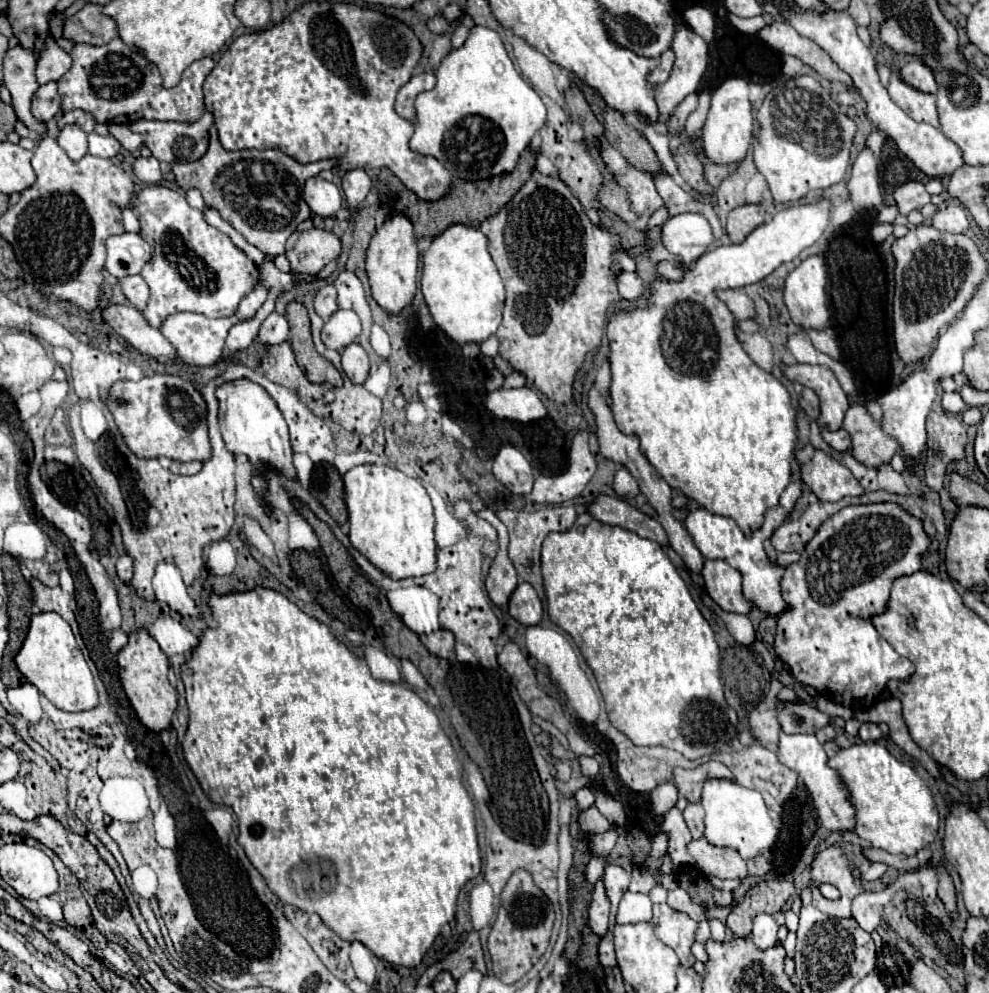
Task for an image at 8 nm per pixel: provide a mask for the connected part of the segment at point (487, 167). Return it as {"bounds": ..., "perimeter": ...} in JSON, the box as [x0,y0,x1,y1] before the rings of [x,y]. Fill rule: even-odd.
{"bounds":[409,25,545,181],"perimeter":[[[475,25],[465,45],[461,49],[453,49],[441,61],[435,77],[435,87],[431,91],[419,93],[415,99],[417,119],[409,147],[419,155],[435,157],[451,173],[451,177],[463,181],[481,181],[495,175],[511,173],[533,135],[545,123],[545,105],[533,91],[533,87],[515,69],[499,35],[489,27]]]}

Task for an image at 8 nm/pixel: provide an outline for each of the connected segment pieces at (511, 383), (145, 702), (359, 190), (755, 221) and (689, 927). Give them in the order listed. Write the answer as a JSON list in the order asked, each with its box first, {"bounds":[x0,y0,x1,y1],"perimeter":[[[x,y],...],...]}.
[{"bounds":[505,373,527,389],"perimeter":[[[511,373],[509,377],[505,377],[505,387],[511,387],[511,389],[519,389],[519,387],[527,387],[527,377],[523,373]]]},{"bounds":[117,631,177,733],"perimeter":[[[147,631],[129,635],[129,643],[117,655],[117,663],[119,663],[119,677],[123,683],[123,689],[131,701],[137,717],[141,719],[141,723],[155,733],[169,729],[173,713],[177,709],[177,691],[173,689],[173,685],[167,679],[169,661],[165,657],[165,653],[161,653],[157,641],[153,641],[153,637]]]},{"bounds":[343,169,373,207],"perimeter":[[[363,169],[347,171],[343,175],[343,193],[345,193],[349,207],[359,207],[365,201],[371,185],[373,185],[371,177]]]},{"bounds":[727,205,765,243],"perimeter":[[[741,205],[727,217],[727,235],[733,243],[741,243],[757,225],[765,221],[763,205]]]},{"bounds":[651,903,699,967],"perimeter":[[[661,903],[653,907],[651,925],[655,927],[655,935],[677,953],[683,967],[695,965],[691,947],[695,943],[695,933],[699,927],[697,921],[693,921],[687,913],[673,911],[667,903]]]}]

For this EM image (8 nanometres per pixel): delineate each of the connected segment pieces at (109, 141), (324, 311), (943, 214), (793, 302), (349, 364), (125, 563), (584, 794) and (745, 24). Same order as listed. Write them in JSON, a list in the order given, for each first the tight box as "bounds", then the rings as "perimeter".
[{"bounds":[89,133,121,159],"perimeter":[[[89,133],[89,153],[95,157],[103,157],[103,159],[111,159],[119,153],[121,145],[113,135],[97,135],[97,133]]]},{"bounds":[313,283,339,321],"perimeter":[[[333,283],[323,285],[323,287],[317,291],[313,305],[315,305],[317,315],[319,315],[323,321],[329,319],[329,317],[339,309],[339,307],[337,307],[337,291],[335,291],[335,285],[333,285]]]},{"bounds":[933,205,969,233],"perimeter":[[[947,205],[933,215],[933,227],[947,233],[965,233],[969,227],[963,205]]]},{"bounds":[783,255,829,329],"perimeter":[[[811,255],[805,261],[801,261],[795,271],[791,271],[785,279],[783,299],[789,309],[789,315],[795,325],[799,327],[811,327],[811,329],[827,329],[829,327],[829,309],[827,309],[827,267],[825,261],[819,255]]]},{"bounds":[341,343,369,385],"perimeter":[[[351,343],[341,351],[341,367],[343,373],[355,383],[363,385],[369,375],[369,355],[359,343]]]},{"bounds":[117,555,133,583],"perimeter":[[[129,555],[119,557],[119,561],[117,561],[117,577],[123,583],[129,583],[131,581],[131,575],[133,575],[133,559]]]},{"bounds":[575,787,595,811],"perimeter":[[[583,787],[583,789],[579,789],[575,793],[575,801],[577,801],[579,809],[583,811],[583,809],[587,809],[587,807],[591,807],[595,803],[595,795],[593,795],[593,791],[589,787]]]},{"bounds":[727,13,767,33],"perimeter":[[[727,13],[727,19],[731,21],[731,25],[739,31],[739,33],[757,33],[761,27],[767,25],[765,17],[757,15],[757,17],[751,17],[751,19],[743,19],[743,17],[737,17],[733,13]]]}]

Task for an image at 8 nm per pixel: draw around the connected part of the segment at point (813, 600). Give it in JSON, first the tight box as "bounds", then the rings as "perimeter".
{"bounds":[775,505,929,711],"perimeter":[[[855,505],[845,507],[831,515],[811,537],[801,551],[801,559],[785,567],[781,579],[781,595],[787,607],[777,617],[775,629],[775,653],[783,663],[791,667],[793,677],[811,685],[819,695],[827,697],[853,711],[869,711],[879,695],[885,691],[887,681],[909,679],[915,667],[909,659],[901,657],[875,629],[871,617],[887,611],[893,583],[903,575],[913,575],[921,569],[921,555],[929,545],[929,537],[921,527],[921,521],[905,513],[899,505]]]}

